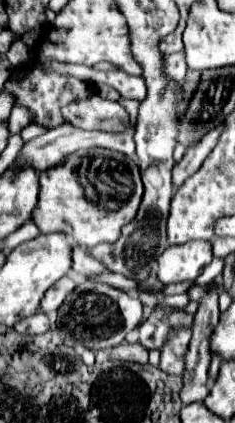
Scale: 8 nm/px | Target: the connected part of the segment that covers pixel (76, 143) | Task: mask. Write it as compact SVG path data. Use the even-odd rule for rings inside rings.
M119 99L119 103L127 109L127 115L129 115L129 121L131 121L131 129L123 131L123 133L105 133L105 131L83 131L83 129L77 129L69 123L63 123L51 131L47 131L45 135L39 135L31 141L27 141L23 145L23 151L19 153L17 161L19 163L29 163L31 167L35 167L37 171L43 171L43 169L49 169L51 165L59 163L63 157L67 157L67 153L75 153L77 149L91 149L91 147L105 147L105 149L115 149L127 157L133 157L135 155L135 143L133 143L133 131L135 131L135 119L137 119L137 101L133 99Z

